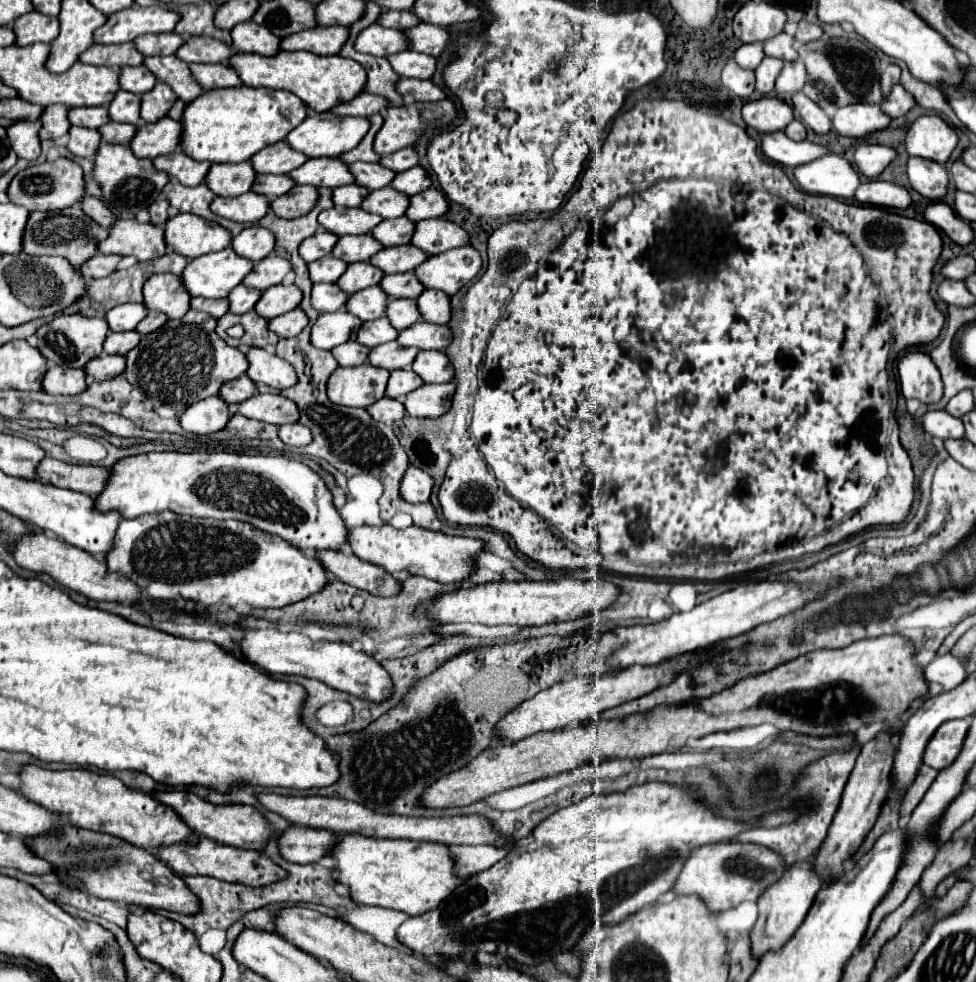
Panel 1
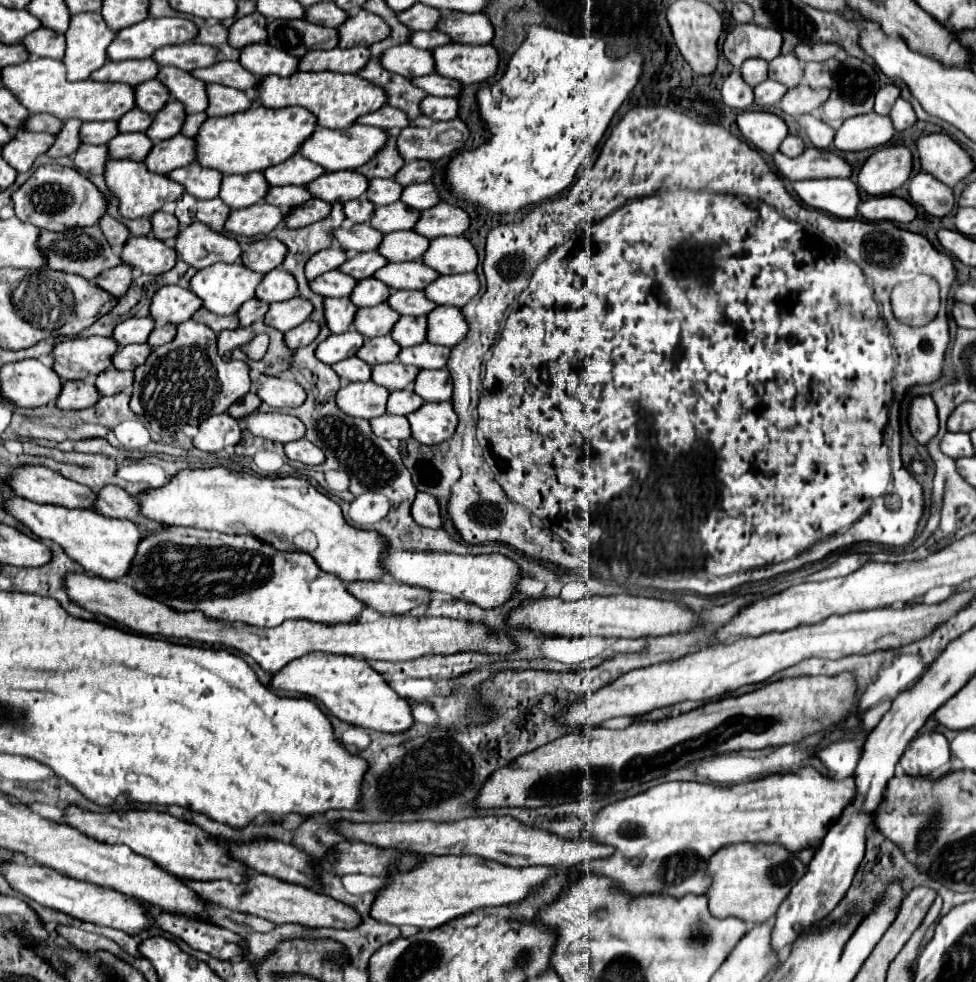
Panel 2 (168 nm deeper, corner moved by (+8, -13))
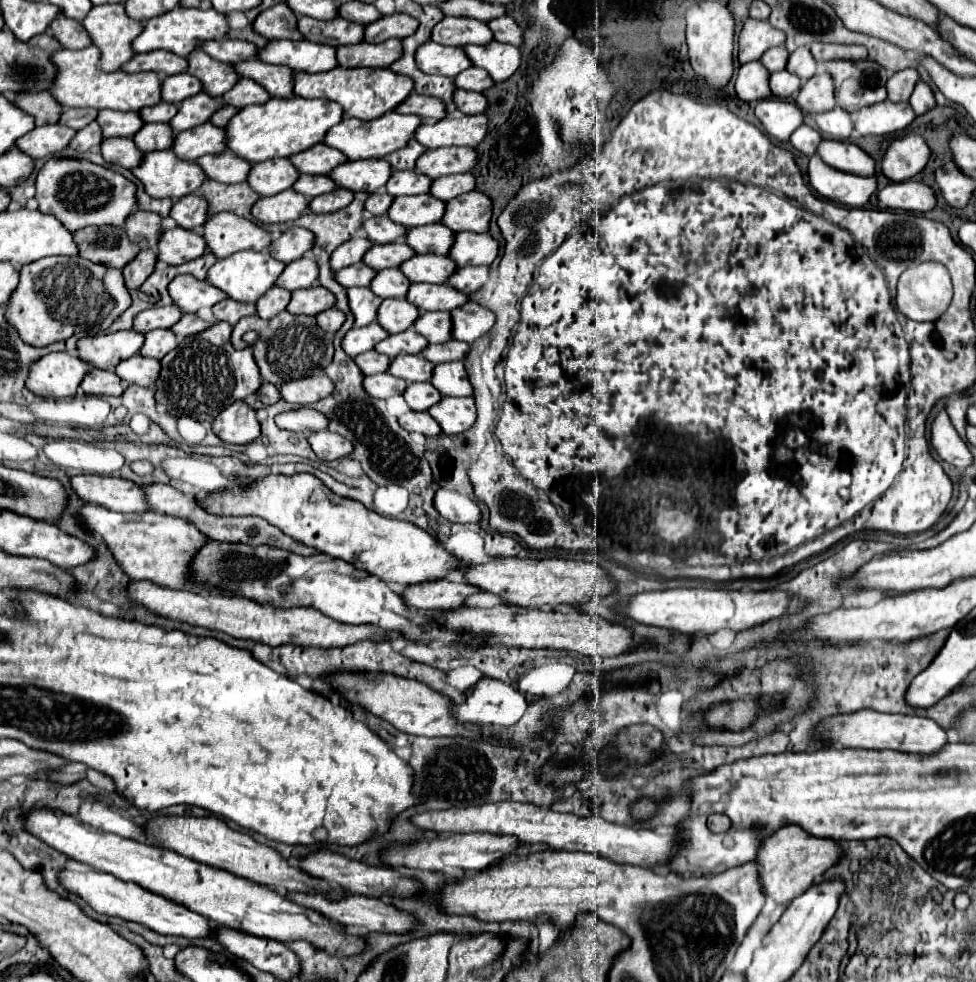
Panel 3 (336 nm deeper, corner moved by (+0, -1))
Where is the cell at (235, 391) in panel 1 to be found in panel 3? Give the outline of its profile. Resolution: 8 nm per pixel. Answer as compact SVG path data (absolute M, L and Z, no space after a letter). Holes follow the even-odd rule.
M263 382L261 384L261 388L257 390L257 398L263 402L263 404L275 404L281 396L279 396L279 390L273 386L273 384L269 384L269 382Z

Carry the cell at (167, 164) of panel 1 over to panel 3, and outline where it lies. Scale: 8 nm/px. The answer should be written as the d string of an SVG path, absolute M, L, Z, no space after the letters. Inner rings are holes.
M221 152L221 154L207 154L195 160L203 172L207 174L209 180L217 180L221 184L235 184L235 182L245 182L247 172L251 164L247 160L239 160L237 156L231 156L231 152Z

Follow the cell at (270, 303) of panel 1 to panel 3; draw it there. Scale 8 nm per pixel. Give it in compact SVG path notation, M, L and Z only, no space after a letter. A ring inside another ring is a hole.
M311 286L303 290L295 290L291 294L291 302L287 304L287 312L315 316L335 304L335 296L323 286Z

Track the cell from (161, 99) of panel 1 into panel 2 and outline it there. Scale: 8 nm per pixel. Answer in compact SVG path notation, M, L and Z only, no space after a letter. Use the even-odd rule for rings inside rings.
M169 100L165 104L165 108L157 112L151 128L147 130L147 136L153 142L159 142L159 140L167 140L169 136L181 134L181 128L185 124L185 116L187 114L185 114L183 104L179 104L177 100Z

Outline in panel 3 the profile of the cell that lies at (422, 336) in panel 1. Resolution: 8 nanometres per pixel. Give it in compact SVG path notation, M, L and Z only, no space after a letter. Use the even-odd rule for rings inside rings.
M449 340L443 344L429 344L421 356L427 358L433 364L439 362L453 362L453 360L463 360L465 354L469 352L469 344L467 342L459 342L459 340Z

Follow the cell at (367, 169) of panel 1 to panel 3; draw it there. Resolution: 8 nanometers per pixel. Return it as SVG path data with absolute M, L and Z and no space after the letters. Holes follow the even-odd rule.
M393 170L389 182L385 184L387 194L391 196L407 196L407 194L427 194L431 180L415 170Z

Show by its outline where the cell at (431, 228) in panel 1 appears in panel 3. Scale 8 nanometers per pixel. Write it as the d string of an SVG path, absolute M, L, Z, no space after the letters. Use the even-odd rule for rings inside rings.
M457 232L453 246L449 250L449 258L455 260L457 266L469 264L491 264L497 256L497 240L489 234L475 232Z

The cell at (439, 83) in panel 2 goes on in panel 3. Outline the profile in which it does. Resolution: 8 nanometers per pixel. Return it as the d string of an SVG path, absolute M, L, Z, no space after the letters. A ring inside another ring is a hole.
M467 68L465 72L459 72L455 78L455 86L461 90L473 90L473 92L483 92L493 84L493 80L483 72L481 68Z

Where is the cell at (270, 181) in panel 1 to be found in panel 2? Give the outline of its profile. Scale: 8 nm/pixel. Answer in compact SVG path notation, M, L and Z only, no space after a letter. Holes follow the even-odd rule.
M277 186L277 188L271 188L269 194L267 194L267 202L281 208L283 212L291 212L295 210L297 206L305 204L307 200L311 200L311 192L307 188L295 188L295 186Z

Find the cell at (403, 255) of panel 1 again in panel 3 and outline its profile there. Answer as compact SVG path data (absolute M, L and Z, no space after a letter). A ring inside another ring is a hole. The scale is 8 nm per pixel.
M415 254L409 260L405 260L399 270L411 280L411 282L431 282L431 284L443 284L451 272L455 272L455 262L449 256L437 256L437 254Z

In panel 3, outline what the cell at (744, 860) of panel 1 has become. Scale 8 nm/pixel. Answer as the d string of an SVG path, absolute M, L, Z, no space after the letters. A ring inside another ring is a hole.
M787 824L773 834L761 836L755 862L759 866L759 880L763 894L773 898L777 904L787 906L799 892L805 892L815 880L837 862L839 846L835 840L823 840L807 834L799 824Z

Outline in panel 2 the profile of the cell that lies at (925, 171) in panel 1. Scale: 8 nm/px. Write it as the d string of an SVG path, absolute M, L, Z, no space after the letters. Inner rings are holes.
M919 172L909 182L911 202L923 206L925 212L937 218L945 218L955 204L955 194L943 182L935 180L929 172Z

